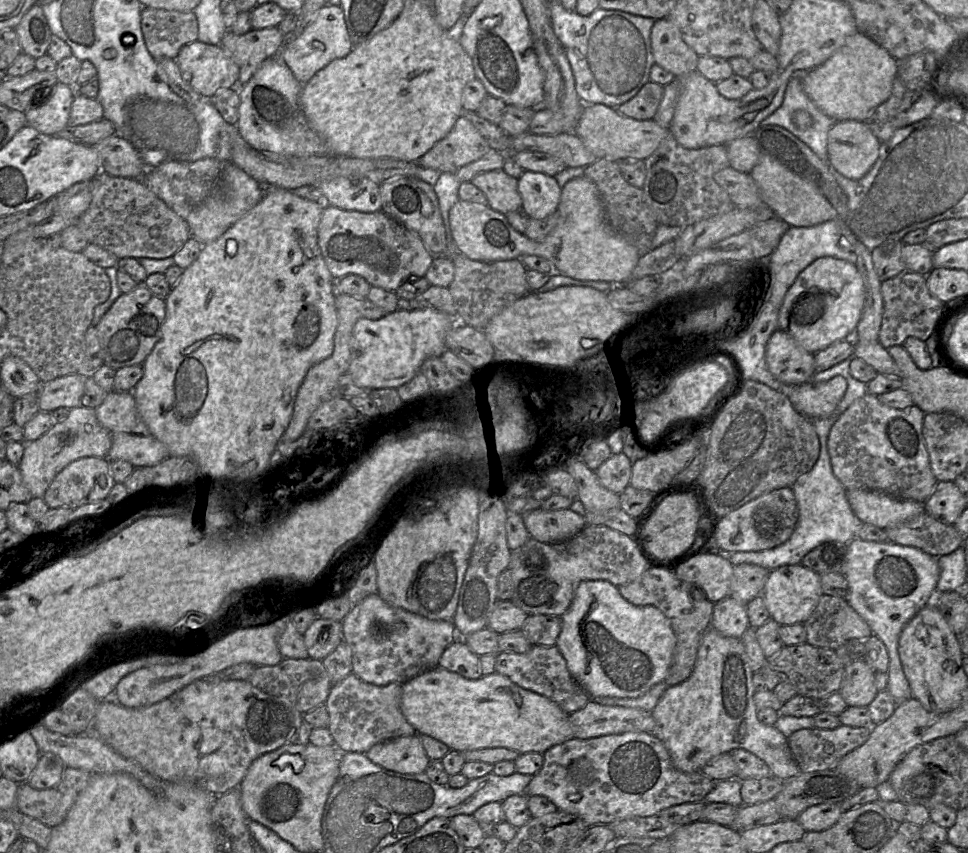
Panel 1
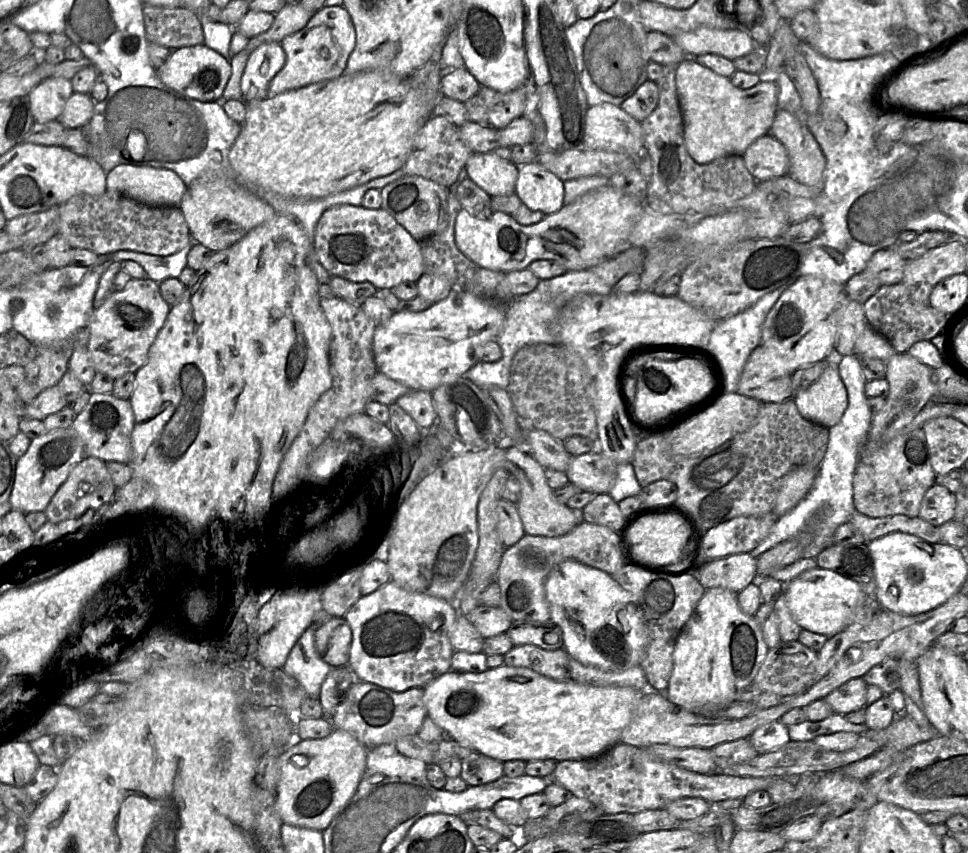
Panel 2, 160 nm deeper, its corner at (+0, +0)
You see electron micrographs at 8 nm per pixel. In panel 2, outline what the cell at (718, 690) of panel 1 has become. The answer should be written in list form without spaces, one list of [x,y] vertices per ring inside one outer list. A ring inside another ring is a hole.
[[[708,589],[676,639],[673,670],[664,694],[678,708],[712,716],[734,702],[736,695],[753,682],[768,651],[761,626],[754,616],[742,612],[737,593]]]

